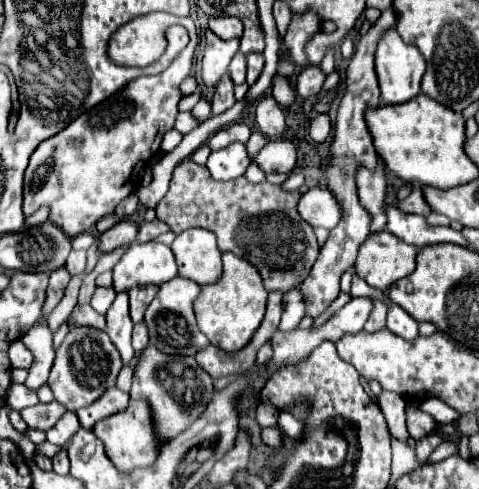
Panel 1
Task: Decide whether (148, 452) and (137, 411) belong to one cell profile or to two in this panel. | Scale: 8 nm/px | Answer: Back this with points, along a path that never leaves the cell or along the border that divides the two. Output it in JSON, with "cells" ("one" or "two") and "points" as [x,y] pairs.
{"cells":"one","points":[[145,432]]}

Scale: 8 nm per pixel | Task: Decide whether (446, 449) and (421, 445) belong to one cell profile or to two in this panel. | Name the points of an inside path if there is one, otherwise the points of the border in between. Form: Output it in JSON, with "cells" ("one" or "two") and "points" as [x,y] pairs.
{"cells":"two","points":[[424,462],[426,459],[430,457],[431,453],[443,442],[444,437]]}

